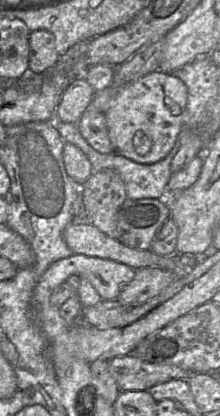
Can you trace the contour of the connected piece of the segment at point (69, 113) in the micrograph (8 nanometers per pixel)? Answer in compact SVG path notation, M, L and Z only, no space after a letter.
M84 77L74 79L61 98L55 113L55 120L77 124L82 114L91 104L94 95L94 89Z

